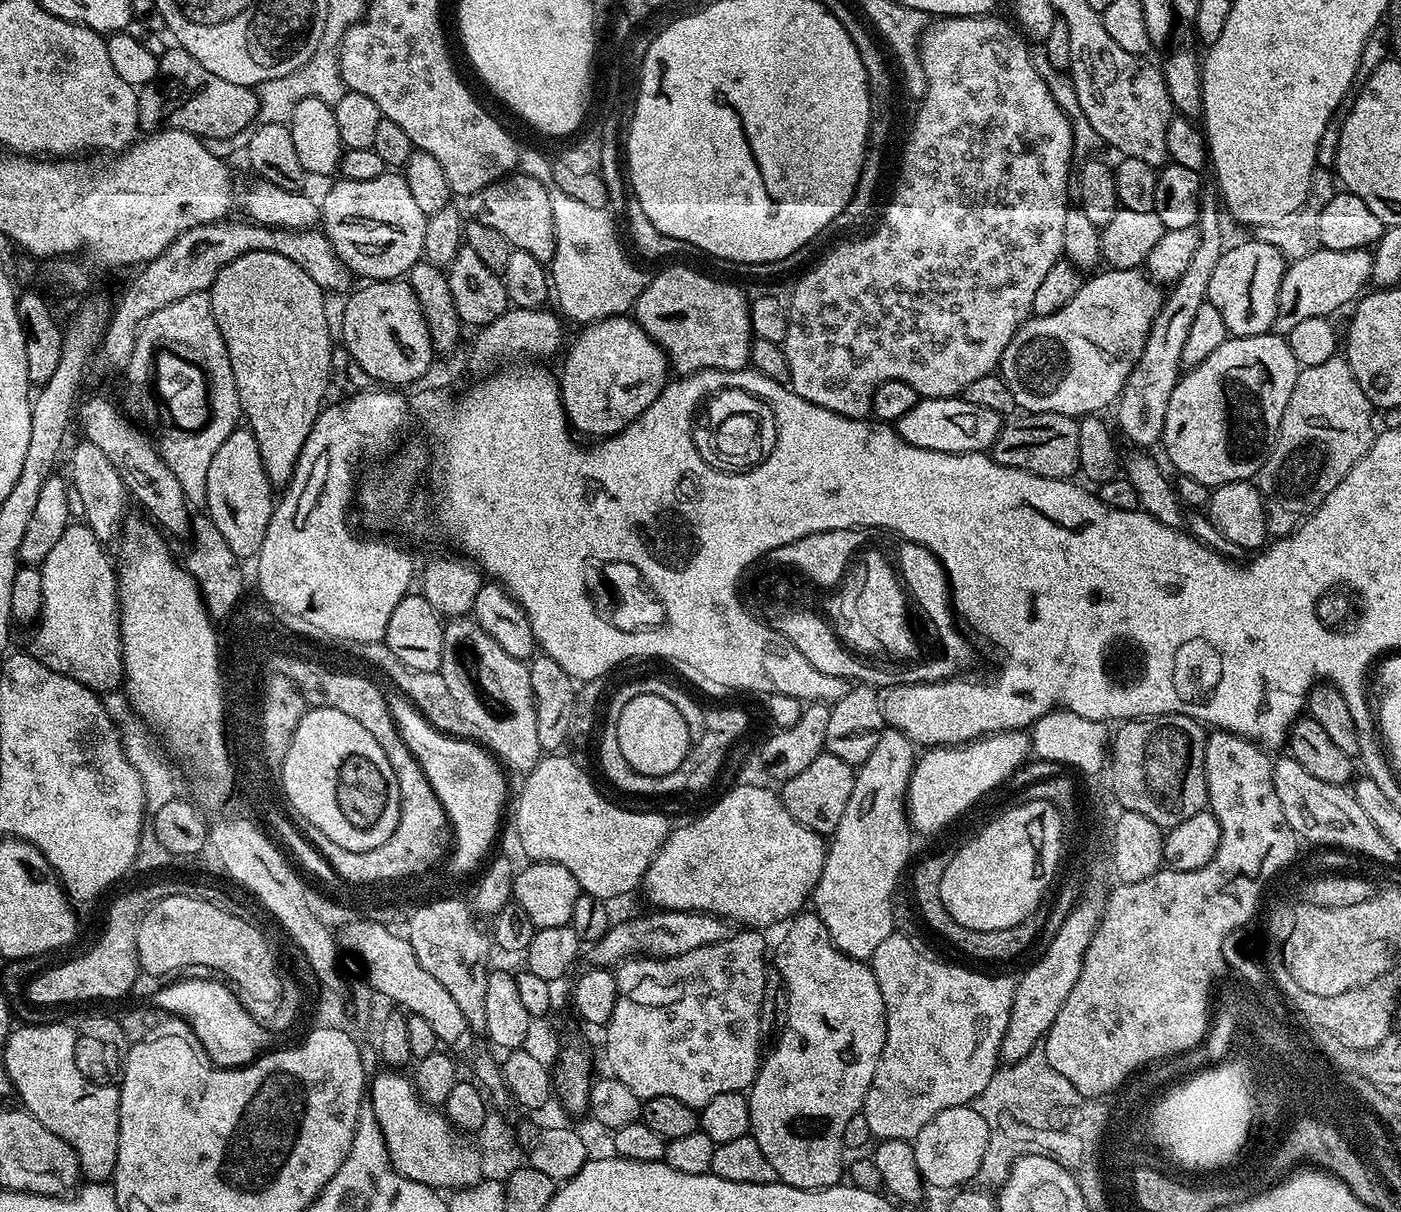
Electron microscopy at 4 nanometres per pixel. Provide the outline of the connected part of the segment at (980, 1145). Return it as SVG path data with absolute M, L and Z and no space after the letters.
M975 1106L942 1110L942 1114L938 1114L930 1122L926 1122L926 1126L922 1126L912 1144L914 1158L918 1158L920 1177L929 1189L956 1190L967 1185L985 1167L983 1154L986 1153L987 1142L986 1118L978 1114Z

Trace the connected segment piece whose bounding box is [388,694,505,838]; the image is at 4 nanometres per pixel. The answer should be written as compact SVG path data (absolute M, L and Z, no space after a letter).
M395 695L388 696L388 709L396 729L400 731L402 742L406 742L410 754L418 758L430 786L434 786L434 794L438 794L446 810L448 823L470 826L470 834L476 834L476 822L488 822L488 838L498 838L500 811L504 808L505 769L498 763L497 757L479 743L471 744L471 739L445 735L423 716L412 701L403 695Z

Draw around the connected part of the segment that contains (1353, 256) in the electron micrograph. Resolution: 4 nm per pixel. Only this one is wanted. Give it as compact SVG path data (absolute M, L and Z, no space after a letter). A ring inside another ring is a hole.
M1319 247L1304 258L1291 261L1285 267L1284 277L1278 286L1278 314L1274 325L1275 331L1286 334L1290 330L1294 330L1294 326L1298 326L1298 322L1303 322L1306 318L1331 317L1332 312L1338 311L1343 304L1351 305L1365 291L1364 283L1367 285L1371 279L1372 252L1367 248L1335 252L1329 248Z

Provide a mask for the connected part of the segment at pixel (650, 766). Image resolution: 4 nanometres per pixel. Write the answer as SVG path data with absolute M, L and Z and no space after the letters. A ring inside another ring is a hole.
M641 694L625 699L622 704L614 731L628 767L644 775L666 775L678 769L694 743L682 714L678 714L678 710L674 710L666 699L658 698L655 694Z

